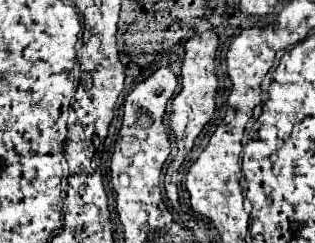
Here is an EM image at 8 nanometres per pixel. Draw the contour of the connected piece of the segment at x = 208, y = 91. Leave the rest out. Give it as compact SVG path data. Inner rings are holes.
M214 31L196 33L186 41L186 53L182 61L182 91L172 101L170 127L176 137L178 155L174 163L182 163L186 153L192 149L196 137L204 129L204 125L212 119L216 111L216 93L218 93L218 77L216 77L216 51L218 51L218 35Z

